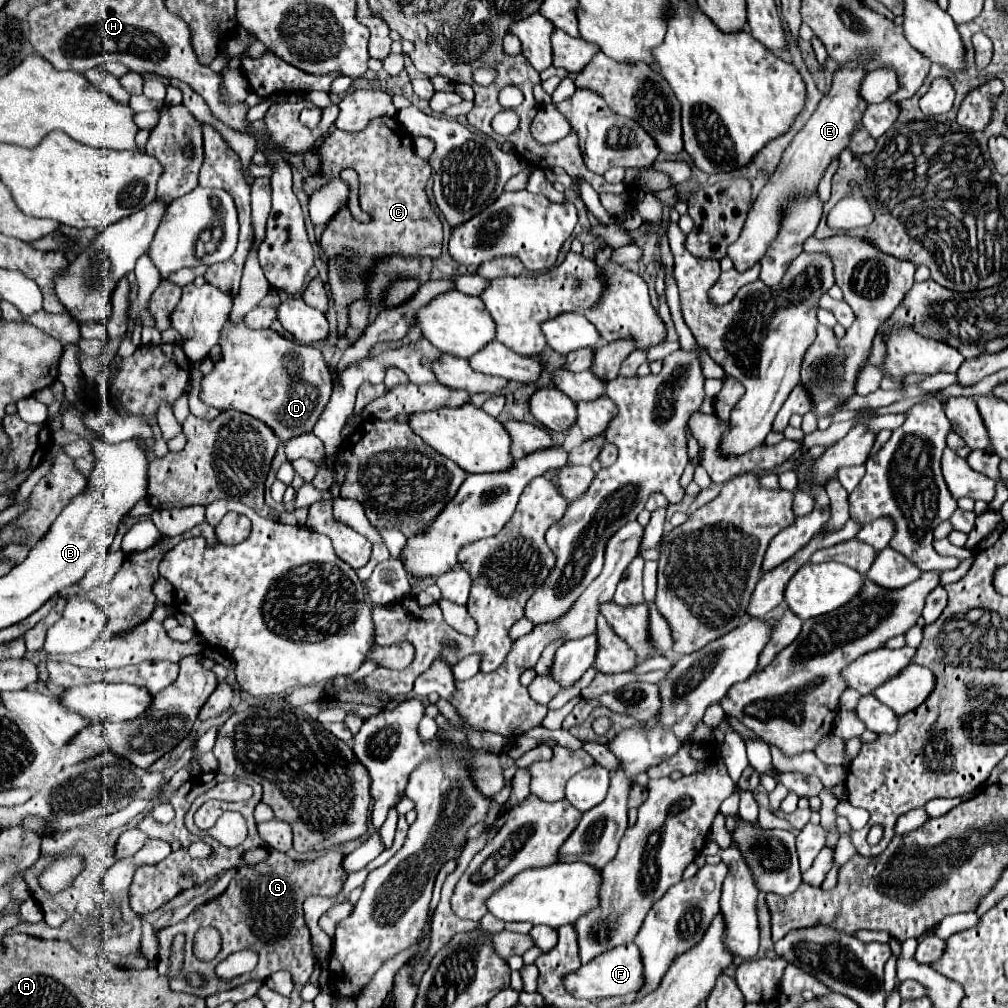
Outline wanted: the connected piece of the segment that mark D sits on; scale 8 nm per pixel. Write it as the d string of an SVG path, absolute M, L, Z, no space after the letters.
M227 319L221 329L219 345L221 345L221 361L217 361L213 365L213 371L201 379L201 387L199 387L199 399L205 405L215 407L219 411L233 409L251 415L263 421L281 439L281 443L287 443L293 437L313 431L313 425L319 421L319 415L329 403L331 383L333 383L333 375L317 347L297 345L281 337L273 329L249 329L245 321L233 323L231 319Z

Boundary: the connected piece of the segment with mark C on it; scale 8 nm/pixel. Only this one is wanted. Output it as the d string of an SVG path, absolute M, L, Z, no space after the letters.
M377 117L373 119L365 131L349 133L335 129L319 147L319 155L323 159L323 177L307 177L305 193L313 191L313 187L321 187L327 177L339 177L341 169L355 169L359 179L367 183L363 193L363 211L371 215L367 225L357 223L349 209L341 211L337 219L329 221L321 247L329 261L329 285L335 299L339 333L345 333L349 323L349 305L355 299L365 297L365 279L369 275L371 265L379 255L427 255L431 259L441 257L443 229L437 213L431 209L425 185L431 177L431 165L413 155L413 137L401 127L397 119Z

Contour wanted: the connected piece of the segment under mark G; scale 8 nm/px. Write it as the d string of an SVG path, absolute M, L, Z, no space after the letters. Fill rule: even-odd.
M269 849L267 861L255 865L255 867L239 867L237 875L231 879L229 887L225 893L221 893L221 899L215 897L209 903L197 907L185 921L165 927L157 931L157 941L159 941L159 961L157 961L157 971L159 975L165 975L169 971L169 947L171 939L175 933L185 933L187 935L187 945L185 945L185 971L195 971L205 975L205 985L201 989L187 987L183 977L175 977L171 981L173 991L183 991L199 997L209 997L221 989L237 987L241 985L241 977L235 977L231 981L223 981L215 975L215 967L229 957L235 951L241 949L253 949L259 955L257 969L249 973L249 979L265 981L271 973L275 971L289 971L293 981L299 985L305 985L315 969L315 953L313 953L313 943L311 935L307 931L307 925L303 921L303 901L305 897L319 893L325 897L337 897L343 889L343 883L347 879L347 873L343 869L343 859L345 855L337 849L331 849L319 859L313 861L295 861L287 853ZM247 897L253 897L253 913L251 913L251 903ZM201 927L215 927L219 929L223 937L223 949L221 953L211 961L203 963L193 955L193 935Z

